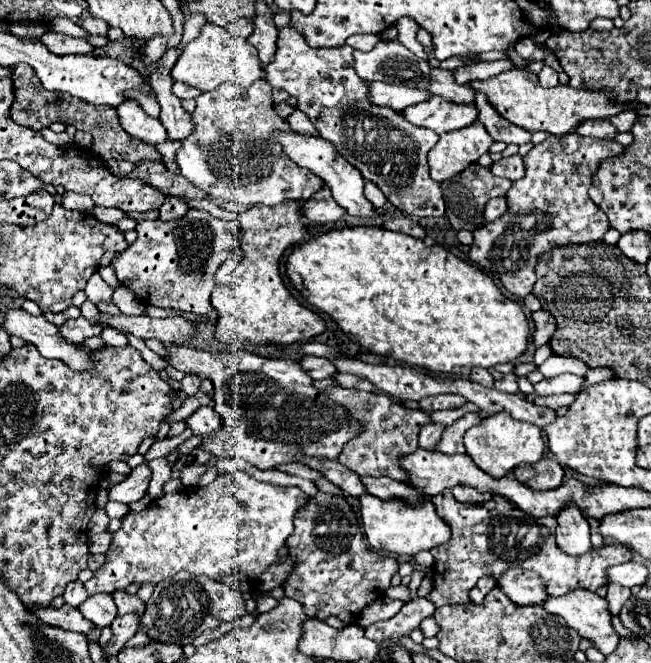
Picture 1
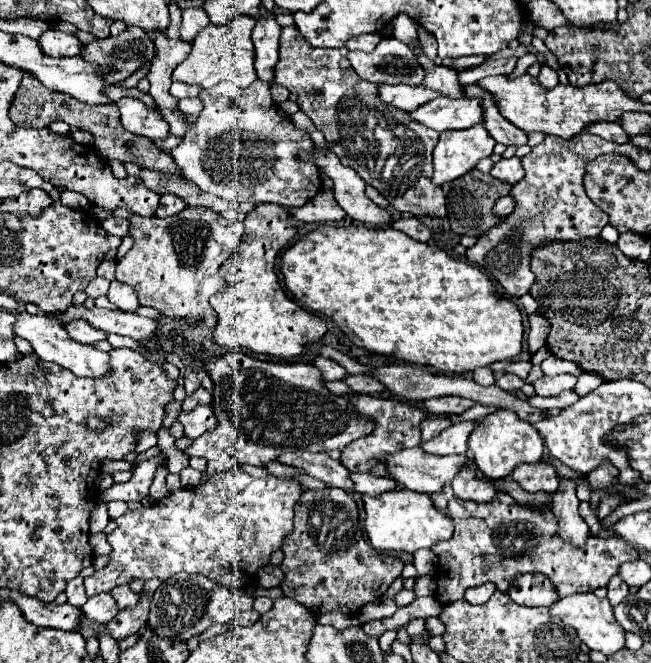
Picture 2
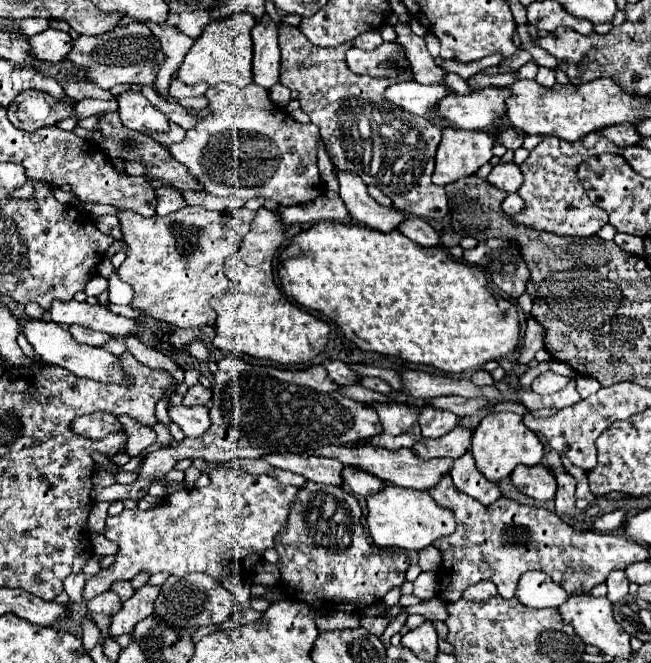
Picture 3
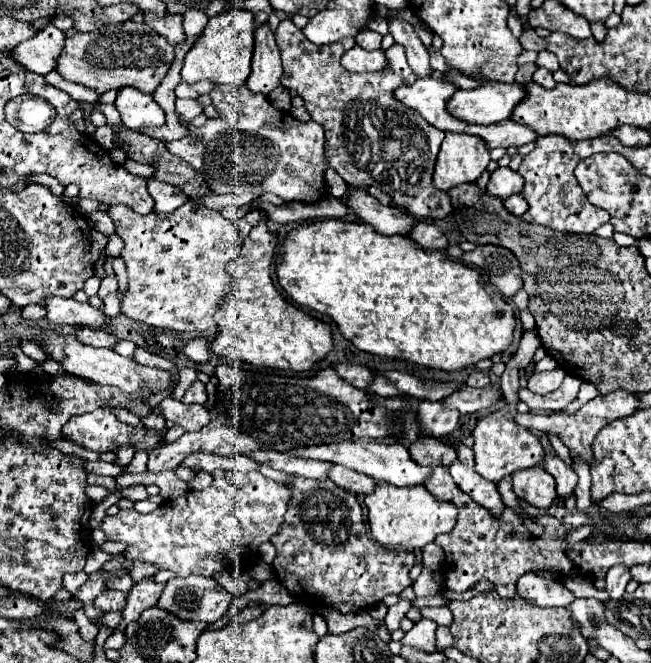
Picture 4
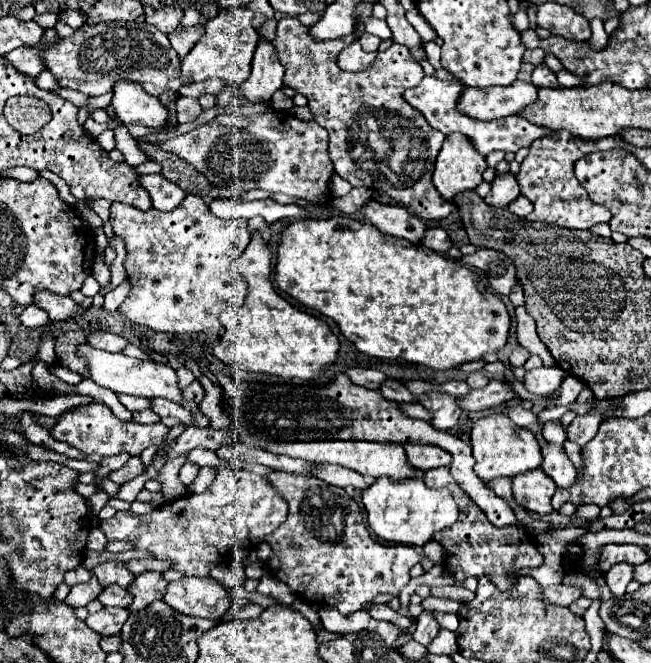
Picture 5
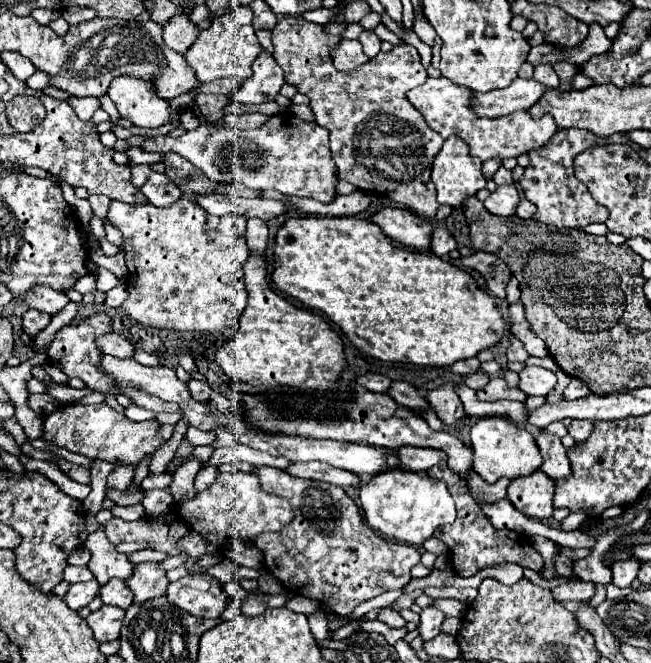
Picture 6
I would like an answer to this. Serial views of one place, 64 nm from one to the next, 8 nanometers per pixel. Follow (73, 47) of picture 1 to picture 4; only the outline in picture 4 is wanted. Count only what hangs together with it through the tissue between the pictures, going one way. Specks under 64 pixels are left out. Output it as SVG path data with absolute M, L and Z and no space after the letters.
M48 24L44 30L40 30L40 34L18 44L16 52L12 52L12 58L26 70L46 76L56 68L56 60L64 50L64 40L66 34Z

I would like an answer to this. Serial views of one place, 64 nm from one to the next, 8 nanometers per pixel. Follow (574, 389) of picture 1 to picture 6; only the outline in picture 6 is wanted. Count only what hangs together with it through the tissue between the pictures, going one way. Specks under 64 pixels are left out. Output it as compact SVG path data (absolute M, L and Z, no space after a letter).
M526 366L520 372L520 390L526 394L546 396L556 386L556 374L540 366Z

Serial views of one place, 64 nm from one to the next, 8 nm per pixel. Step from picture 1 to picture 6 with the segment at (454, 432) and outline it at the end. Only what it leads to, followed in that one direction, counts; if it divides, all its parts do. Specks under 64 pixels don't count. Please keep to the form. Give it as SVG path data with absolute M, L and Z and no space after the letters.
M402 446L398 450L400 464L406 470L418 472L418 470L428 470L442 461L447 461L447 455L442 450L433 448L416 448L416 446Z

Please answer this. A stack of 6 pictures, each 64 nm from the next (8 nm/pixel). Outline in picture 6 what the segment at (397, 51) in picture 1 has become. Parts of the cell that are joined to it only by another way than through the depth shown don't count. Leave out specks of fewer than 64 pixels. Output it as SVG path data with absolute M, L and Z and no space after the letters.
M344 40L334 52L332 52L332 58L334 58L334 66L338 70L352 70L352 68L360 68L362 64L366 64L370 58L364 56L362 52L362 46L358 44L358 40Z

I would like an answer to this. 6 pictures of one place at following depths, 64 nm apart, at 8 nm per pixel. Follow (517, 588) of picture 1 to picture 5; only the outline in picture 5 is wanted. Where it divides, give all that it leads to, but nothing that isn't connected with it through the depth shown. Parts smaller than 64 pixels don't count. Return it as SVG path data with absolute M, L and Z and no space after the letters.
M564 584L546 586L542 588L542 592L544 592L544 604L556 604L556 606L570 606L574 600L580 598L578 588L568 588Z

